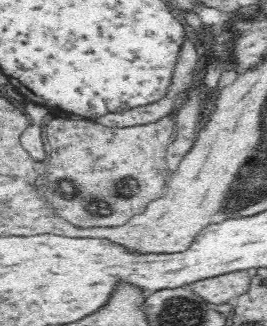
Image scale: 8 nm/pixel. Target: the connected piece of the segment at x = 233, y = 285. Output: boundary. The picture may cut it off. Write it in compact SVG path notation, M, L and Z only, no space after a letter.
M246 271L228 273L222 277L214 277L208 281L198 281L188 285L198 297L216 306L228 303L230 299L246 293L250 287L250 275Z

